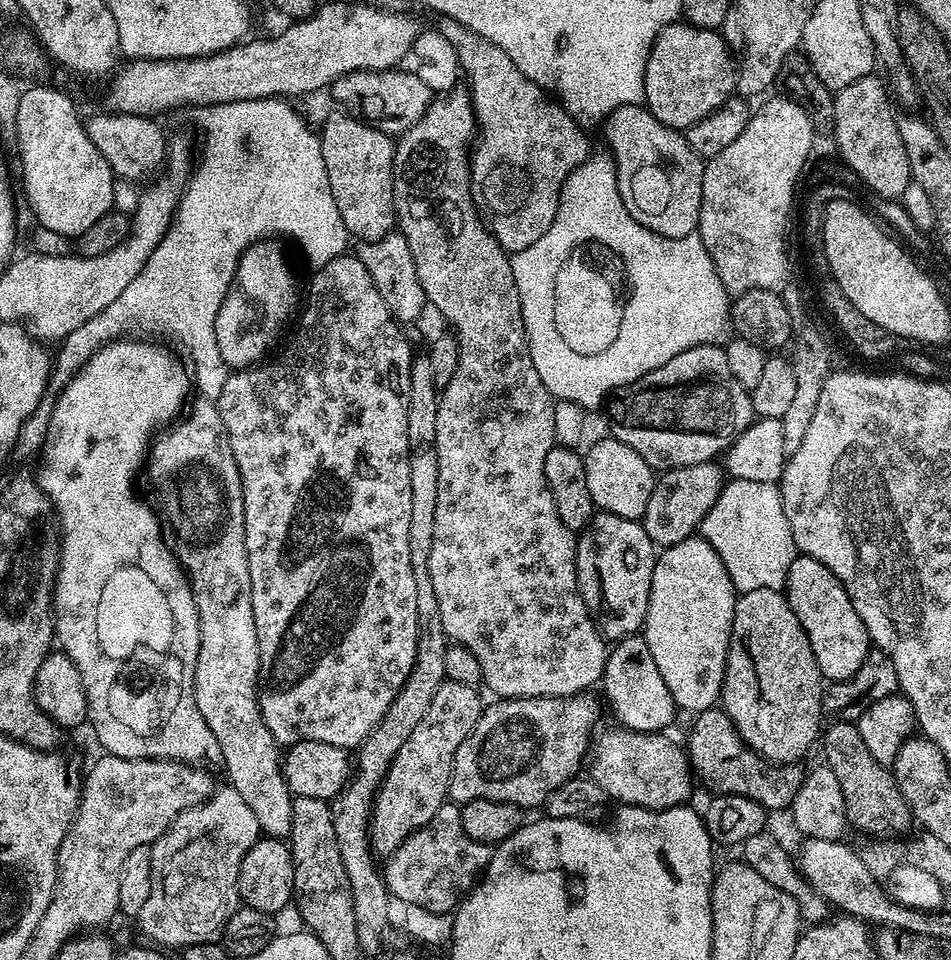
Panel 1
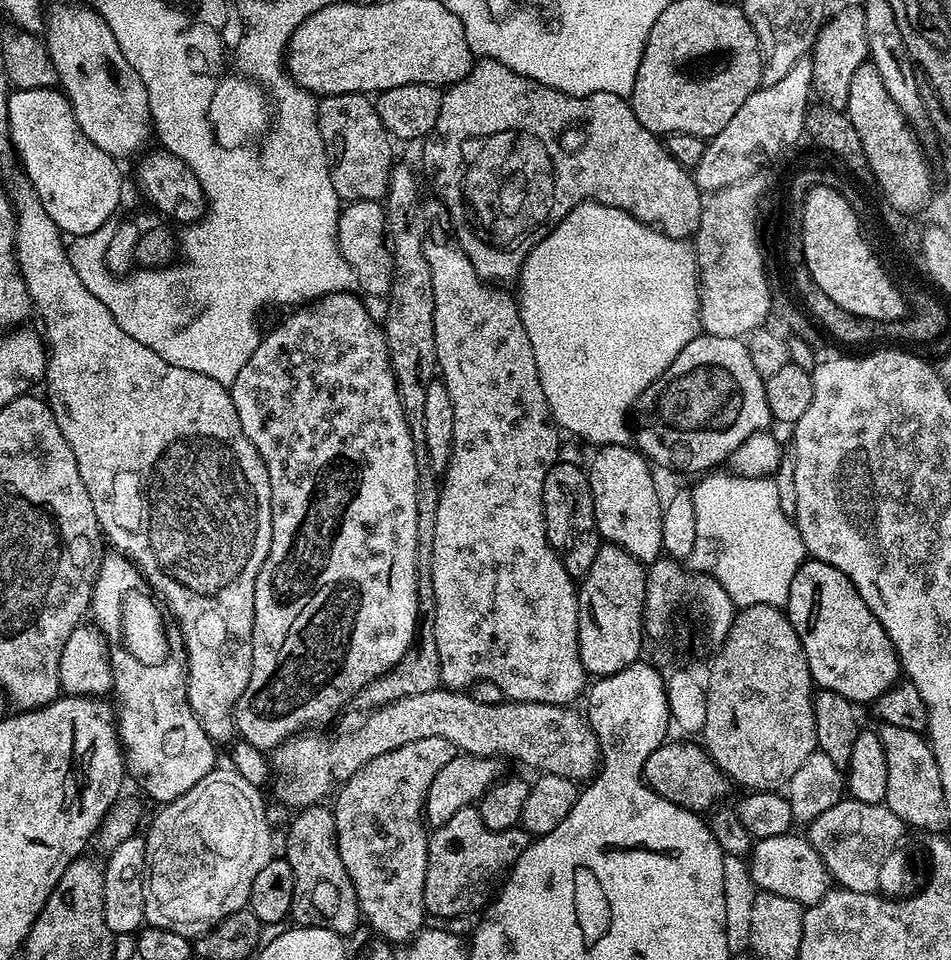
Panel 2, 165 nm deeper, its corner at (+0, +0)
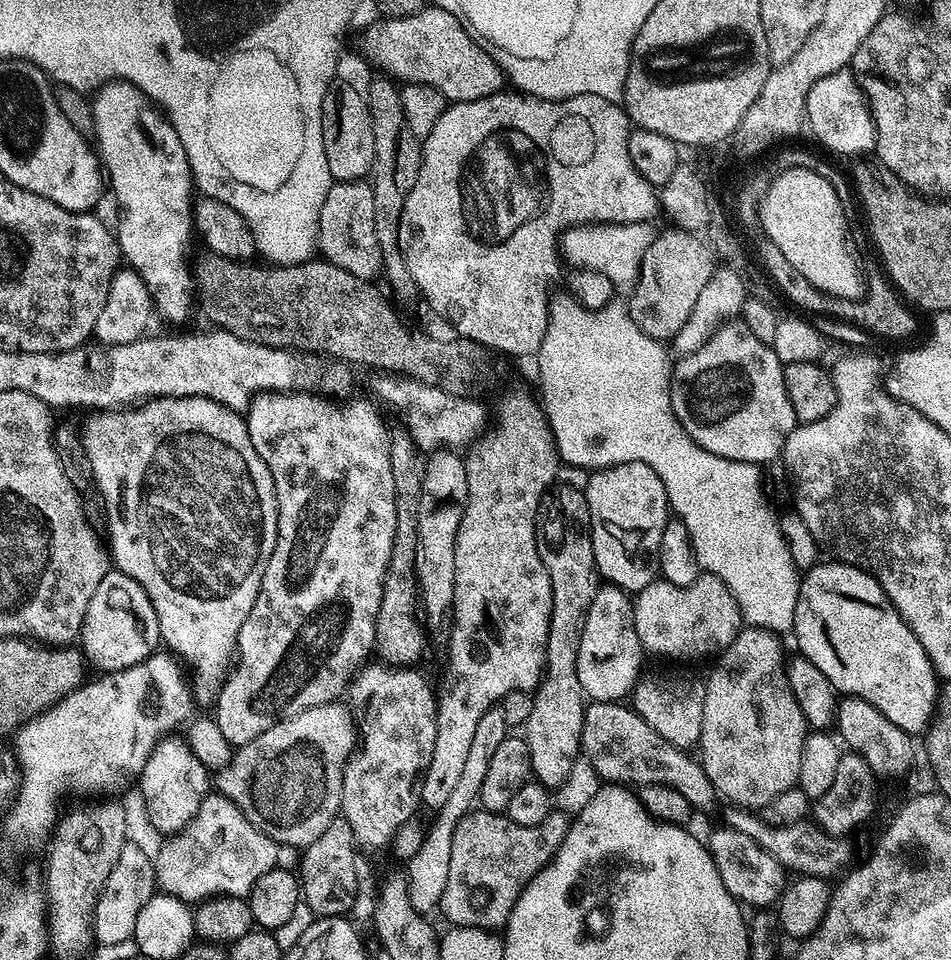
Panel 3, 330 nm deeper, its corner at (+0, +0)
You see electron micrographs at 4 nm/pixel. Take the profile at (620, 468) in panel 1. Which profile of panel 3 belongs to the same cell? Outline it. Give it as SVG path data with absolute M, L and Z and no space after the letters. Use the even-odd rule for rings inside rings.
M622 462L593 471L583 494L590 510L597 573L607 583L615 584L629 594L637 594L658 576L659 543L662 542L663 528L670 519L670 505L662 478L642 462Z

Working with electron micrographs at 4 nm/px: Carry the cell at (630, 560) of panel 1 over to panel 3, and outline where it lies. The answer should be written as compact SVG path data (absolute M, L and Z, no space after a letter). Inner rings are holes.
M615 584L597 587L594 602L584 619L578 646L578 682L582 682L585 697L592 702L620 702L635 689L640 676L640 663L646 653L635 629L633 597Z

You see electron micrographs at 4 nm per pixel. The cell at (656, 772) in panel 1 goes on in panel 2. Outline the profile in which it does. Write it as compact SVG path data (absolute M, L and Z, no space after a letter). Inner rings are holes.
M443 686L426 690L426 694L410 694L397 700L389 699L388 704L372 712L353 732L341 736L323 736L323 731L308 730L284 740L270 752L270 789L280 804L292 810L301 810L319 805L328 791L331 793L341 782L348 780L366 762L406 746L406 742L418 742L418 738L446 738L461 753L469 756L495 756L521 760L528 768L546 775L562 775L568 780L581 782L597 775L600 759L600 744L596 735L588 727L585 717L571 712L571 707L562 704L539 704L538 702L505 702L503 704L483 704L474 702L471 695L460 690L449 690Z

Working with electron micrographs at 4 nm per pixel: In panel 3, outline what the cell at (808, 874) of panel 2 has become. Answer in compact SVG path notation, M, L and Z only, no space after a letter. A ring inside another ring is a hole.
M721 826L709 840L706 840L706 847L718 866L718 874L722 874L726 890L741 905L753 904L753 909L764 910L779 901L786 887L786 870L769 852L762 850L762 846L754 842L754 838L736 832L733 828Z

